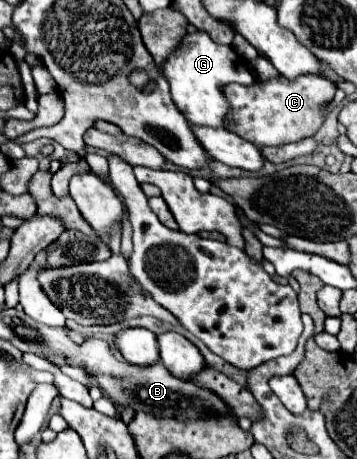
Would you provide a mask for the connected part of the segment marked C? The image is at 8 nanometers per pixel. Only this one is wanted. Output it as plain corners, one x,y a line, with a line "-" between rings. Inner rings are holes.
301,76
297,78
297,82
279,78
279,80
269,80
269,82
255,82
253,86
229,84
225,86
225,96
229,96
229,102
231,102
231,114
229,114
231,128
229,130
233,130
235,134
241,134
241,138
249,140
255,146
281,146
287,142
297,142
305,136
313,136
325,120
321,106
333,98
335,90
337,86
323,76

